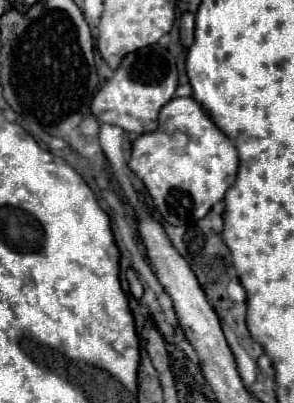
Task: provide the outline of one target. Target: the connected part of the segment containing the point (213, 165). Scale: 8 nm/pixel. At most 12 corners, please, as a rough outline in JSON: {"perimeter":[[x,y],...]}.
{"perimeter":[[194,98],[160,110],[128,166],[156,212],[204,218],[238,152]]}

